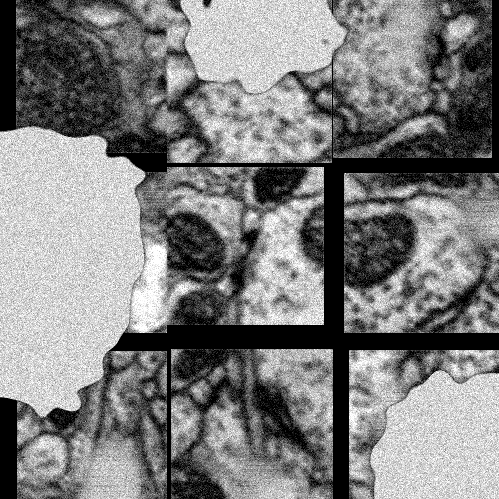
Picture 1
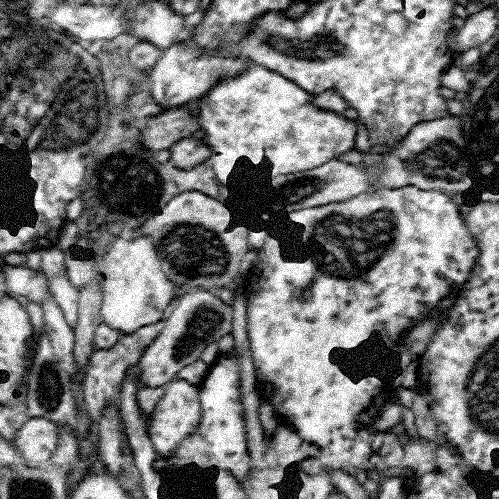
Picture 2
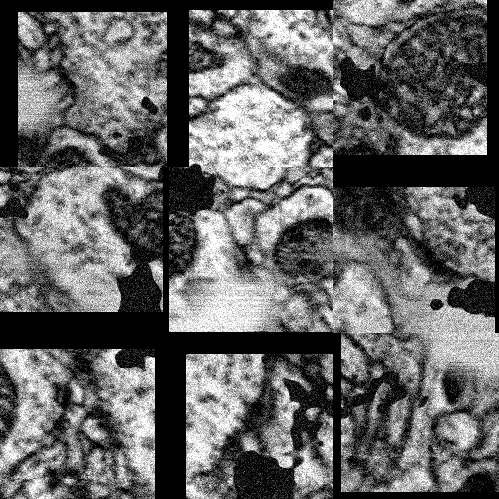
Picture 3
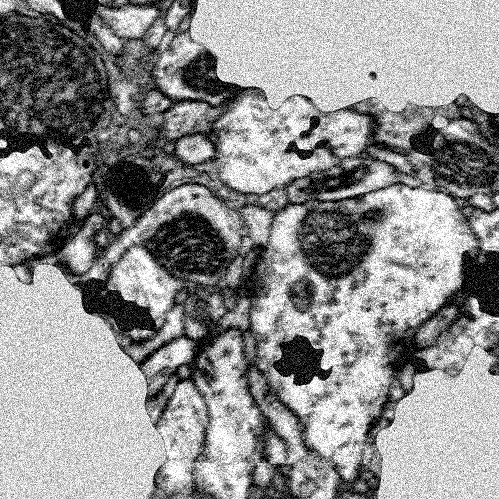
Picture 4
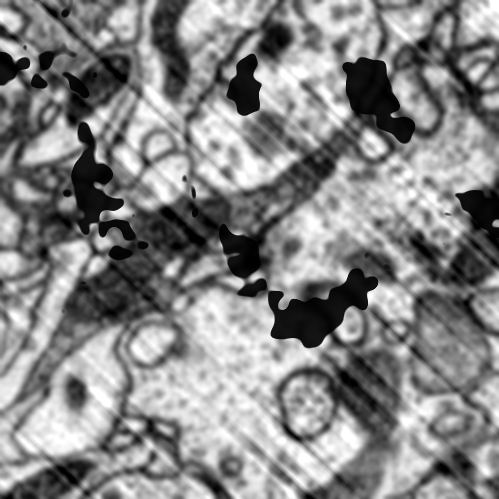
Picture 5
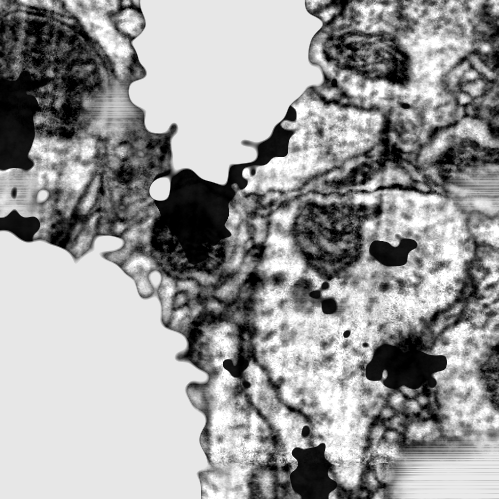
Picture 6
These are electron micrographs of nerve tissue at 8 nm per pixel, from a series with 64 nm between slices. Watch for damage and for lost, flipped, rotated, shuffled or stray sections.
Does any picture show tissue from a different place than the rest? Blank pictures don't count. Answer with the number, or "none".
5

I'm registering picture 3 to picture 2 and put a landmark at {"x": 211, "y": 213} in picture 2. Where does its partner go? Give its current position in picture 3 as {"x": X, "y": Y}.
{"x": 289, "y": 212}

